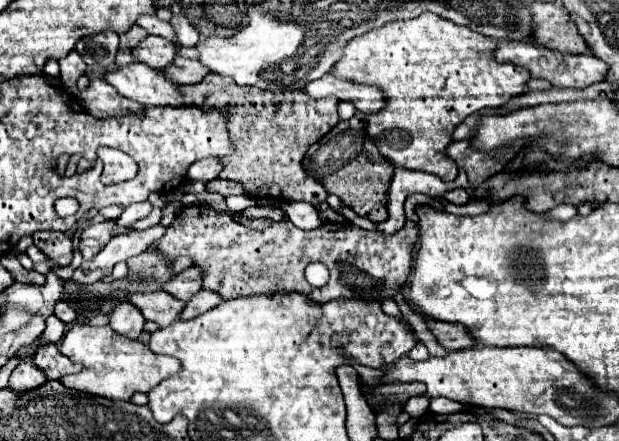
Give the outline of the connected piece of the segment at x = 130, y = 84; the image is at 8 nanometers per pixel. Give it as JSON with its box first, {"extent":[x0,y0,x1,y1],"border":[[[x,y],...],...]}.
{"extent":[105,62,185,106],"border":[[[139,62],[117,72],[109,72],[105,80],[125,98],[145,106],[185,106],[179,84],[171,82],[165,72]]]}

